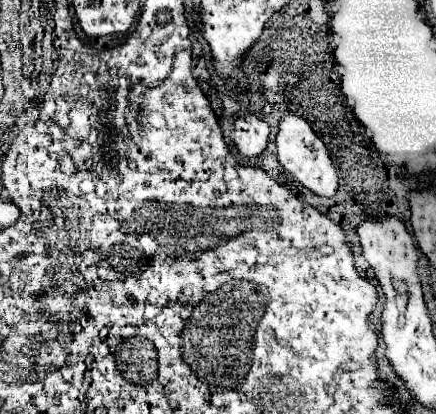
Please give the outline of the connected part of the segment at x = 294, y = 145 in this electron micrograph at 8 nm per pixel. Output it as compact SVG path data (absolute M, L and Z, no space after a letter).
M285 115L279 123L279 133L275 135L275 145L277 145L277 153L279 153L279 161L281 165L307 189L311 189L315 195L319 197L333 197L339 189L339 177L337 177L337 169L333 165L333 159L327 151L327 145L317 137L317 133L313 131L313 127L295 115Z

